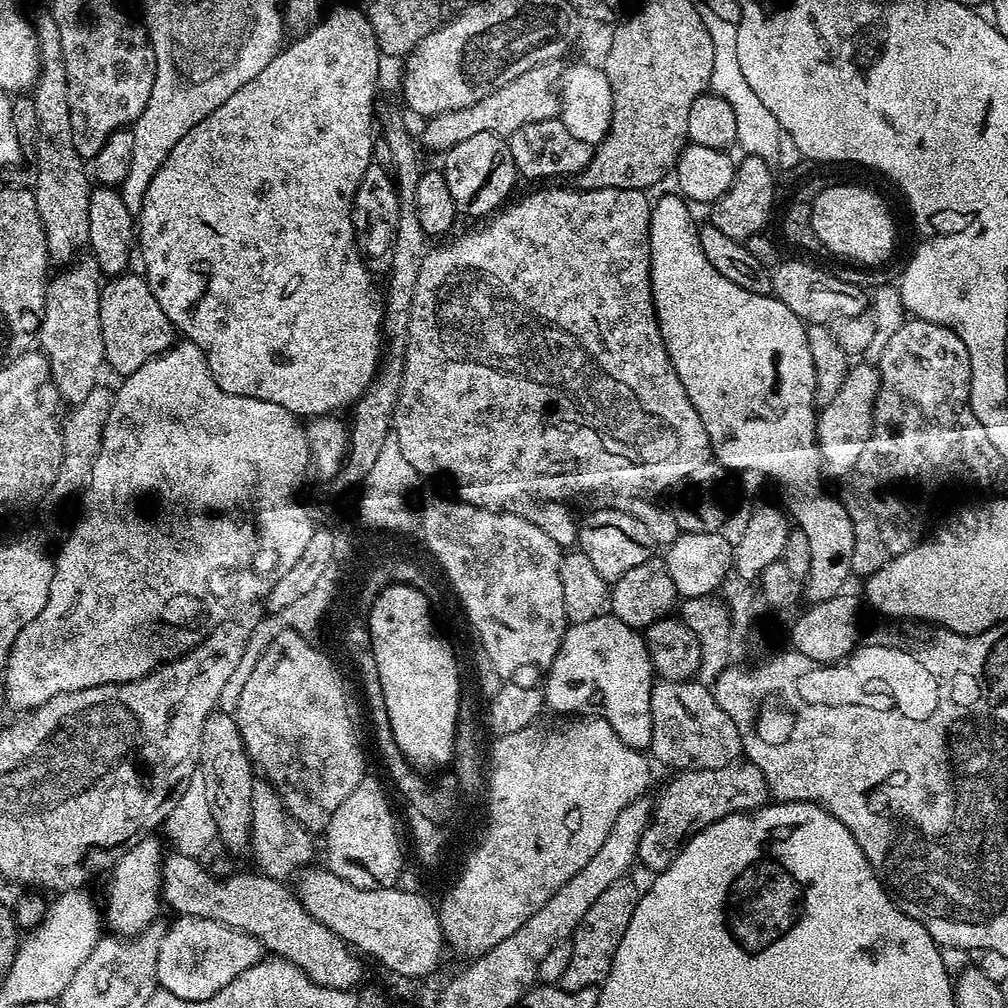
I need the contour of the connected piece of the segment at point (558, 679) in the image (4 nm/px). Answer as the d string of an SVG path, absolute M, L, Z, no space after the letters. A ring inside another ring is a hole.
M601 614L573 623L560 637L556 656L553 657L551 666L546 669L546 676L548 681L544 688L542 687L542 700L547 707L549 704L556 711L553 713L579 714L584 718L602 719L616 733L617 738L626 744L640 746L643 740L645 743L646 738L651 737L652 720L648 716L646 685L653 679L654 669L641 633L617 616Z

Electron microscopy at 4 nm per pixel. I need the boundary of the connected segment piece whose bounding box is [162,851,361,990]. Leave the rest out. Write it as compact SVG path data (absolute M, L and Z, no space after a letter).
M178 851L171 855L165 855L162 860L162 896L165 901L168 899L176 914L219 917L224 904L228 904L227 923L256 937L273 957L289 960L316 983L345 990L355 989L361 983L360 964L355 960L353 949L311 916L299 897L282 885L285 883L252 871L236 872L219 884L197 857L183 856Z

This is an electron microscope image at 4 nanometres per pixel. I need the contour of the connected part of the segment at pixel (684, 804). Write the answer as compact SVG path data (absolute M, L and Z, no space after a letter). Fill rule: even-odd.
M744 758L733 760L726 766L684 770L673 776L676 777L669 782L660 801L654 804L644 832L640 835L639 863L644 863L648 868L653 867L652 869L661 863L660 855L663 852L675 853L683 845L694 826L713 824L735 812L751 812L761 807L770 796L762 770L758 770L758 766ZM656 863L658 864L655 866Z

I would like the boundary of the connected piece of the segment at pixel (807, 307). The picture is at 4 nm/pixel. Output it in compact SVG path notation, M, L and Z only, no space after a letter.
M788 260L777 263L771 269L772 295L784 303L797 318L808 324L827 324L835 316L859 316L869 307L870 300L856 284L843 280L840 276L831 276L812 264L803 264L800 260Z

